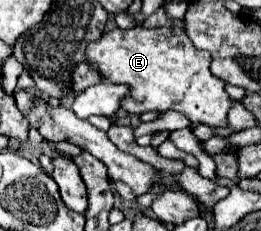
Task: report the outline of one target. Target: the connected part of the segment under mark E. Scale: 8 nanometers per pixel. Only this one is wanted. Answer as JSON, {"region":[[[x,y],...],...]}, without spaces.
{"region":[[[141,26],[123,30],[123,28],[115,28],[111,32],[105,32],[95,44],[87,46],[87,62],[91,62],[93,68],[97,68],[99,72],[103,72],[103,76],[111,82],[119,82],[119,84],[129,84],[131,86],[131,94],[127,96],[127,100],[123,100],[123,108],[131,114],[143,114],[143,112],[159,112],[159,110],[177,110],[183,116],[189,118],[191,124],[205,124],[211,128],[227,128],[227,112],[233,106],[231,96],[227,94],[225,86],[227,82],[219,76],[215,76],[211,72],[211,56],[209,52],[197,50],[191,40],[187,38],[185,30],[179,32],[179,28],[155,28],[155,30],[147,30]]]}

